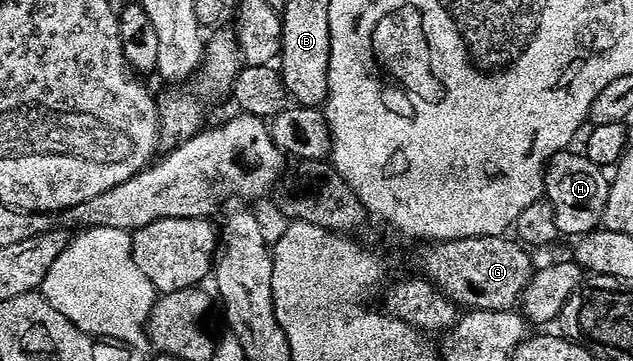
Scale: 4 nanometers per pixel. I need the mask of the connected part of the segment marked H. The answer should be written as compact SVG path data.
M565 148L550 156L544 167L543 197L554 208L554 224L561 235L583 236L597 229L604 221L609 175L583 152Z

